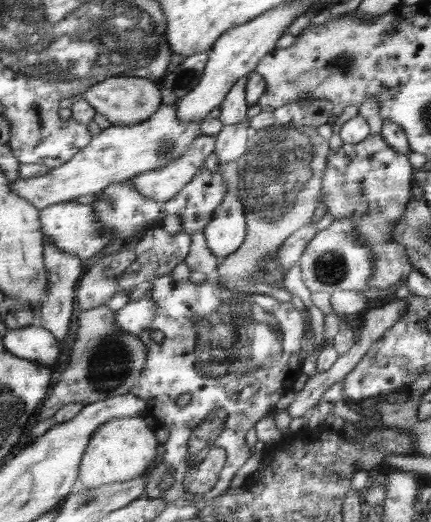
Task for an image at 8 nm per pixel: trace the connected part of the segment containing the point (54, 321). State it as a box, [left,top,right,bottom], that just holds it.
[37,238,85,341]

